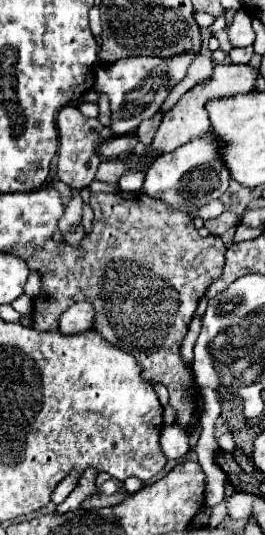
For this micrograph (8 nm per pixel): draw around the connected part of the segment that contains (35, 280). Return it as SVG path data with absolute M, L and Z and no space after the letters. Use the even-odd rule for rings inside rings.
M31 271L28 280L24 286L24 292L31 299L35 298L41 289L41 276L36 271Z

